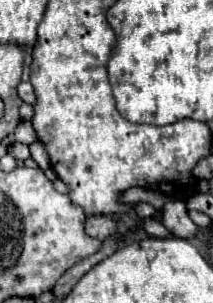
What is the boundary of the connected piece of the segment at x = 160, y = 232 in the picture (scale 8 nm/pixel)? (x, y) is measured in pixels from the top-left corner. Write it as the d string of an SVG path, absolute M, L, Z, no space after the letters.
M151 217L143 218L142 227L149 236L164 238L170 235L170 232L158 221L154 221Z

